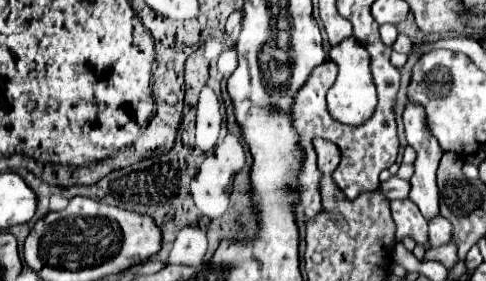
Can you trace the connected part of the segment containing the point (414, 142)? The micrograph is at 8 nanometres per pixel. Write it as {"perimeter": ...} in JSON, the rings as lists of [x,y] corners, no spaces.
{"perimeter":[[[407,104],[405,112],[403,112],[403,122],[405,122],[405,136],[409,146],[413,146],[417,150],[417,160],[415,160],[415,174],[411,178],[411,192],[409,192],[409,200],[413,204],[417,204],[417,208],[421,210],[423,218],[429,222],[433,218],[439,216],[439,188],[437,188],[437,180],[435,180],[435,172],[439,166],[439,160],[443,156],[443,150],[439,148],[437,140],[431,136],[427,122],[425,122],[425,110],[419,104]]]}

